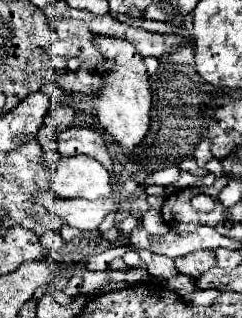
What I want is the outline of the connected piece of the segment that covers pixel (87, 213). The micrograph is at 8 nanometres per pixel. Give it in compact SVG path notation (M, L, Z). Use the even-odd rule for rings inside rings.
M43 189L37 197L37 203L45 205L51 213L61 217L63 223L77 227L81 231L91 231L101 225L101 221L115 211L115 201L113 197L103 197L97 201L87 201L87 199L61 199L55 197L55 193Z

